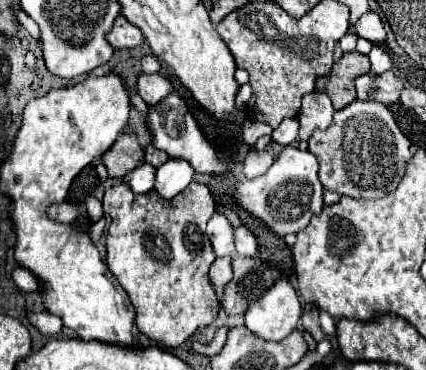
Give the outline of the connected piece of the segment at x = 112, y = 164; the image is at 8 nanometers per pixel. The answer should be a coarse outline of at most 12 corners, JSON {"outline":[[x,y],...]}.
{"outline":[[121,135],[101,157],[111,179],[143,165],[135,135]]}

